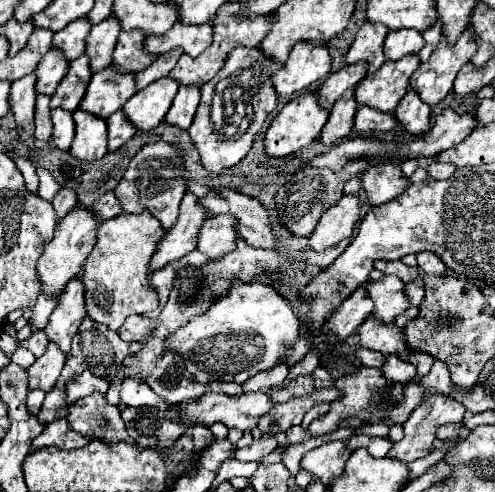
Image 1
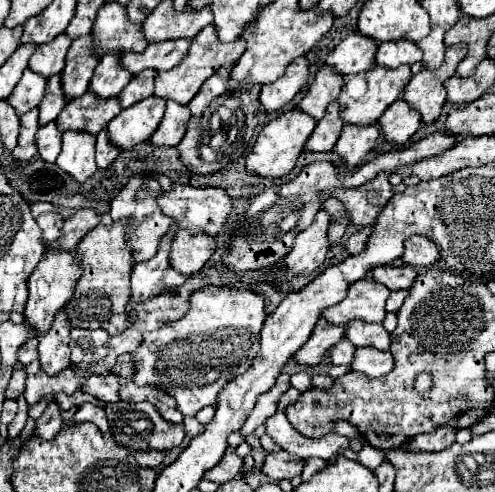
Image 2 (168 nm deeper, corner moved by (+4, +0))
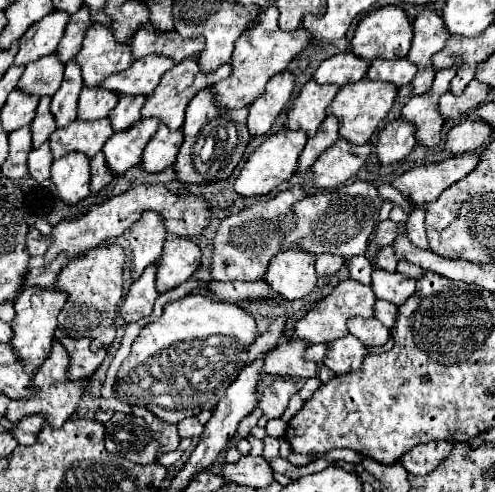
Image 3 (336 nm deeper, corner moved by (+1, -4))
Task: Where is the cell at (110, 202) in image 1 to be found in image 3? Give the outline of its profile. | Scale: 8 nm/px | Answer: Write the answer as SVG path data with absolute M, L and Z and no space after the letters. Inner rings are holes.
M59 253L59 257L55 257L55 261L51 263L45 263L45 257L33 257L25 277L25 285L39 285L49 289L55 285L57 275L65 265L67 265L67 257L63 257L63 253Z

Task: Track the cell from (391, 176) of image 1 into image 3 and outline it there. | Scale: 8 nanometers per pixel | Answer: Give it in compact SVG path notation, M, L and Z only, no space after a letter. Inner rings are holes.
M355 181L351 183L351 187L341 185L335 189L319 191L301 201L295 201L293 211L297 215L297 225L285 237L283 247L301 247L313 255L335 253L335 255L345 255L347 259L363 255L367 249L369 235L373 233L379 221L381 205L383 201L379 197L379 191L369 181Z

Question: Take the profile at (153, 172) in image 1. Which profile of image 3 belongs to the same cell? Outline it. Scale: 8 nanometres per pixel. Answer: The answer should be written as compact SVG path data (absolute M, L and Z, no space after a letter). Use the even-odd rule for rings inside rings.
M143 213L143 217L129 229L133 279L141 277L143 269L149 263L159 261L165 239L167 239L167 229L163 229L163 217L159 217L159 213Z

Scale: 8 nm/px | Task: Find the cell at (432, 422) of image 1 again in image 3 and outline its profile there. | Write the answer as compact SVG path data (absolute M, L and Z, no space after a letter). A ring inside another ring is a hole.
M353 317L349 321L349 333L355 335L365 347L379 347L385 345L389 337L389 329L379 323L379 319L363 319L363 317Z

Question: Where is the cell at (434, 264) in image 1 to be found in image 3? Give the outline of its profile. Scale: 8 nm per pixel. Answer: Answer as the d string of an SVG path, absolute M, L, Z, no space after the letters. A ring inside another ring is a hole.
M415 209L407 219L407 237L419 249L429 249L429 241L425 235L425 211Z

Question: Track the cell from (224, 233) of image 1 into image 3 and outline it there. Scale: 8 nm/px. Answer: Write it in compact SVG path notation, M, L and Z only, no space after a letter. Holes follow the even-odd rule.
M169 237L163 245L163 255L159 259L157 289L159 293L169 291L183 281L187 281L201 265L201 247L191 239Z

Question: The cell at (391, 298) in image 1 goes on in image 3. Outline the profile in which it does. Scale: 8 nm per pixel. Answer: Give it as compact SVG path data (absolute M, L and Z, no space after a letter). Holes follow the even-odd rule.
M345 279L341 281L327 297L323 297L323 301L319 301L319 305L315 309L311 309L303 319L299 319L295 323L295 337L305 339L307 343L315 345L315 343L331 343L343 335L347 335L347 319L351 317L375 317L375 293L371 289L371 285L363 285L355 279Z

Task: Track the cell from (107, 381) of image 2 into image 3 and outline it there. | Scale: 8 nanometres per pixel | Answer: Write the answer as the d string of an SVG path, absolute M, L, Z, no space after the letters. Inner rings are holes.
M55 339L53 341L53 349L49 353L49 357L43 361L43 365L37 369L37 373L33 375L33 385L41 387L43 391L39 391L31 401L25 401L23 403L23 411L25 415L31 415L33 413L41 413L47 417L47 423L53 427L53 429L59 429L71 415L73 411L79 407L79 401L85 393L85 387L87 387L87 381L71 381L67 377L67 369L71 365L71 357L67 353L67 349L63 349L63 345L59 345L59 341Z

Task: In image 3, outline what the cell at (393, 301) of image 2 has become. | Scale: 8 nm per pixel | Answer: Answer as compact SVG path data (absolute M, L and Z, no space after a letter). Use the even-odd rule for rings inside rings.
M377 301L375 303L375 317L385 325L385 327L393 327L395 325L395 317L397 317L397 305L391 305L389 301Z

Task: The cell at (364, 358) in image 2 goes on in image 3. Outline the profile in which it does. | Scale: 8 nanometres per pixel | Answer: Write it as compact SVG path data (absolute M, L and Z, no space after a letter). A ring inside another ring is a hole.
M345 335L345 337L329 343L329 353L325 357L325 365L335 375L345 375L345 373L353 373L355 369L361 369L365 355L369 355L367 347L361 345L359 339Z

